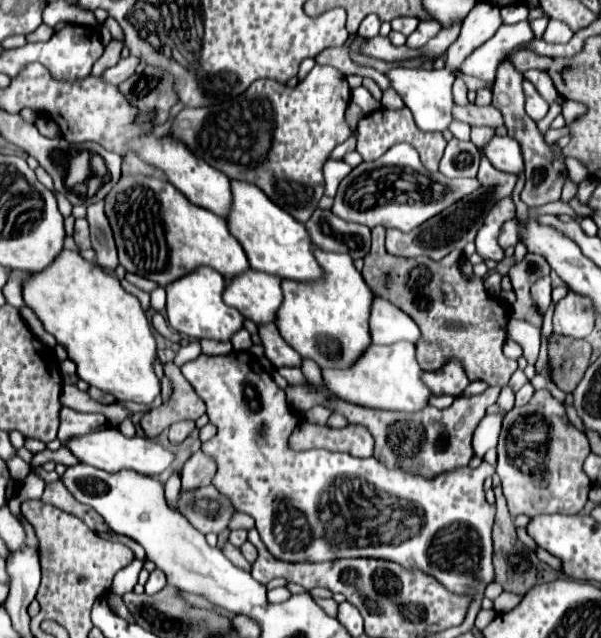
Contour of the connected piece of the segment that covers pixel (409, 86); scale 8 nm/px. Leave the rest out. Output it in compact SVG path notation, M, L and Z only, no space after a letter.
M449 48L446 51L445 68L441 70L429 70L429 68L395 68L387 72L393 90L403 98L405 106L411 110L415 124L425 130L425 132L445 132L449 124L453 122L453 82L455 76L451 74L463 60L459 54L449 54Z

